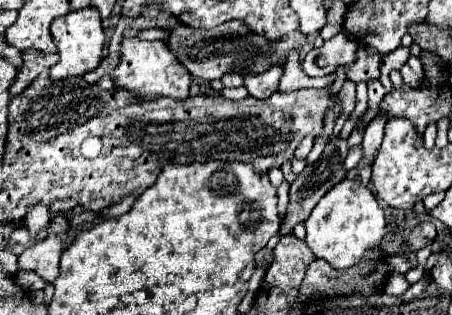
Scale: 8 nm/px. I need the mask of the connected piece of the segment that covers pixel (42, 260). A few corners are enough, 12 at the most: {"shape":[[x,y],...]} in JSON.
{"shape":[[57,216],[47,238],[19,256],[19,270],[43,280],[59,276],[61,238],[67,218]]}

